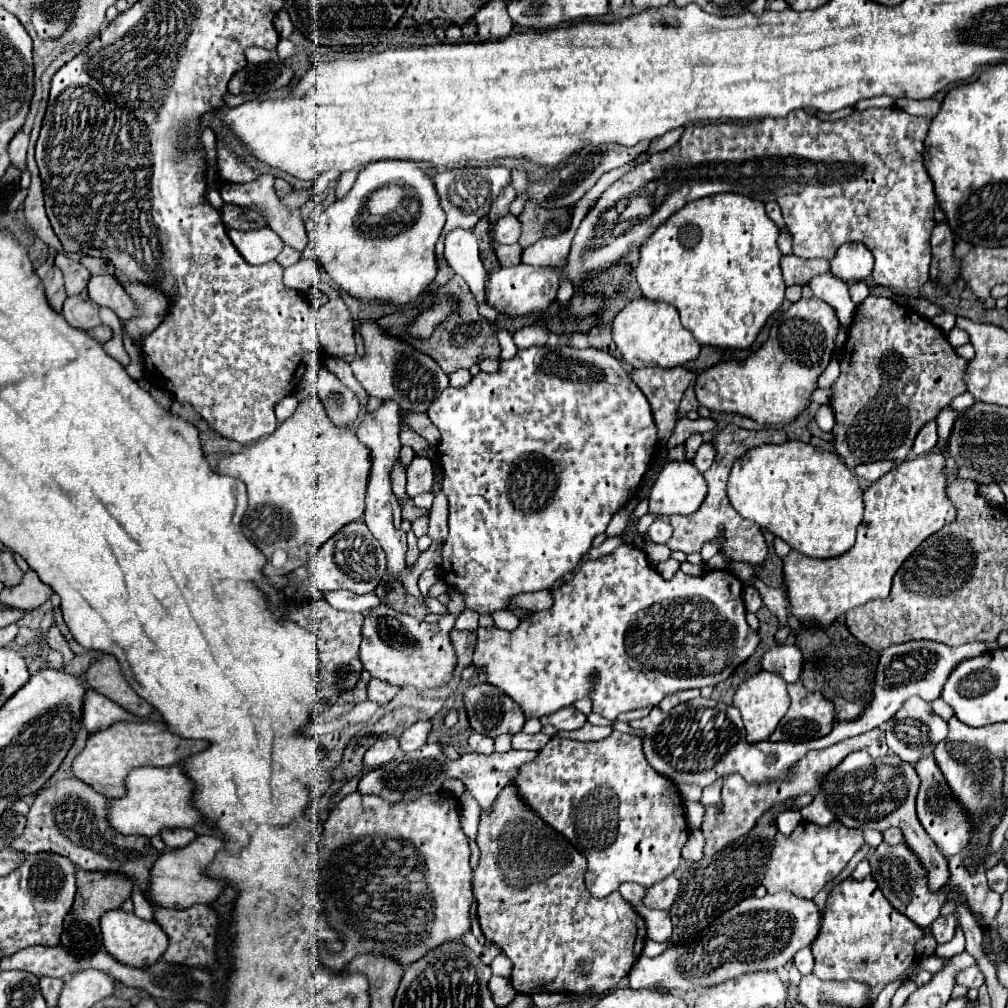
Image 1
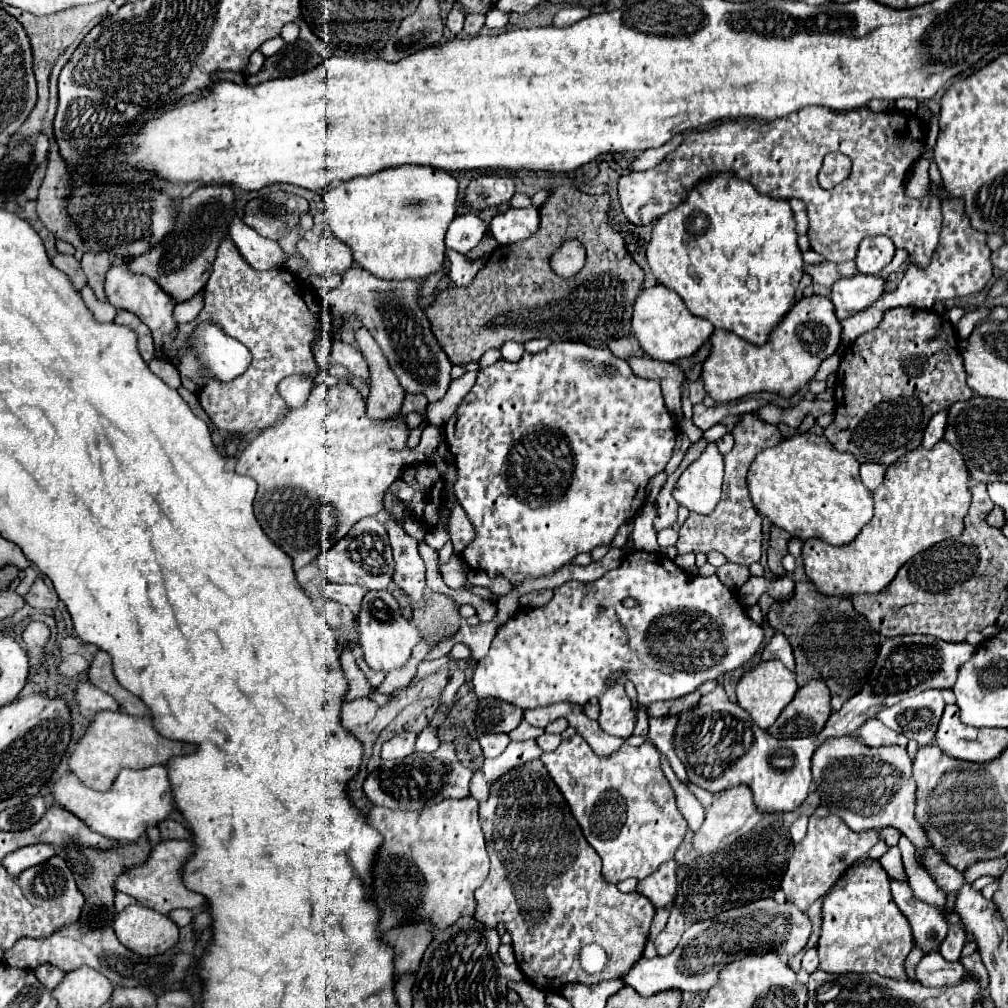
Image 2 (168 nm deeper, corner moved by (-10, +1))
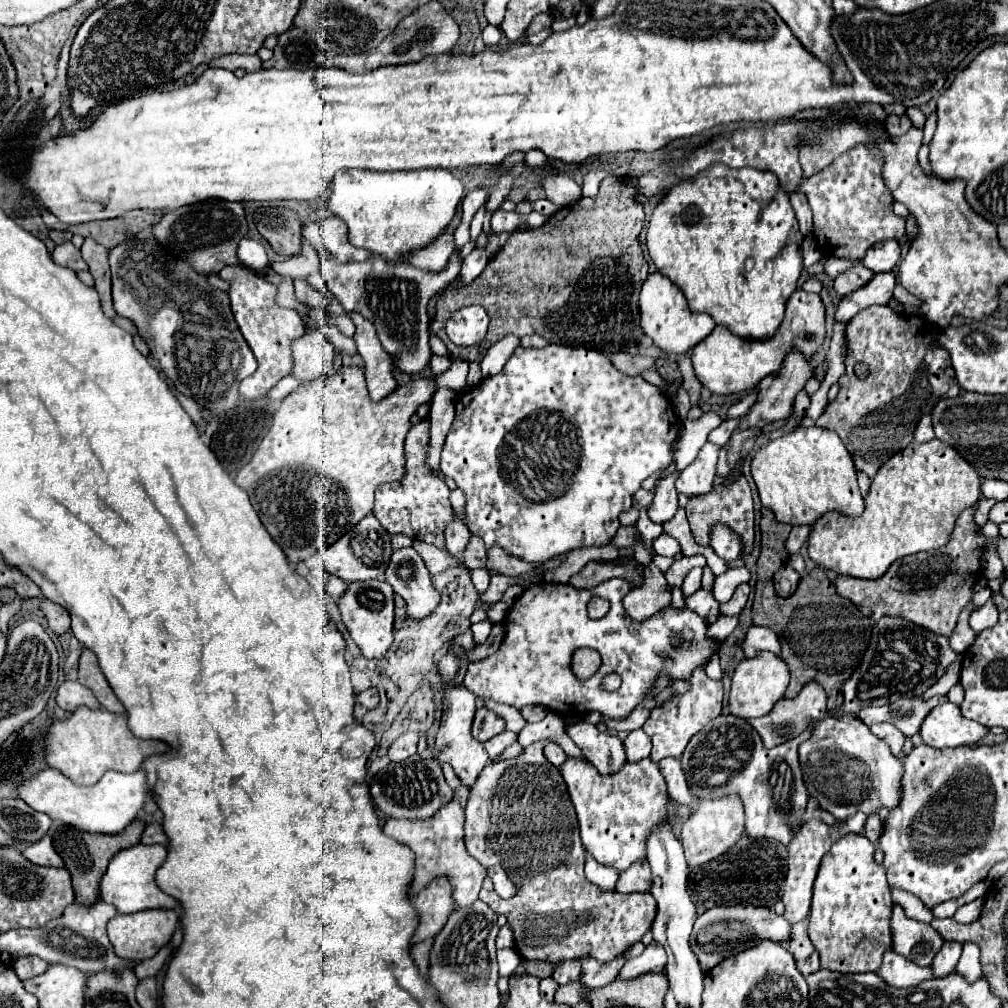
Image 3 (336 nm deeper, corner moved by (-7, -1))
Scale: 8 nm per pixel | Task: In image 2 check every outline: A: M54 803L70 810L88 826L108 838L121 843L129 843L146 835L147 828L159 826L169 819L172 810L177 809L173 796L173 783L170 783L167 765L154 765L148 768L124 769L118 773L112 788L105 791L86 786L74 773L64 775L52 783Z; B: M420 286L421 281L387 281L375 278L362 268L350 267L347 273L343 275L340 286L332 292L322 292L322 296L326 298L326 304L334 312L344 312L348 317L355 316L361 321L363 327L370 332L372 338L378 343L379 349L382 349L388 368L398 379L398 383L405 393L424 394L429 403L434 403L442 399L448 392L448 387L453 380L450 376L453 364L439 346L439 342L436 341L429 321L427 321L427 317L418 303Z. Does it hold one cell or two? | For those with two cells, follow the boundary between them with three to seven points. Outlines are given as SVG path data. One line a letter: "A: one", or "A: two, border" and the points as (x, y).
A: one
B: one

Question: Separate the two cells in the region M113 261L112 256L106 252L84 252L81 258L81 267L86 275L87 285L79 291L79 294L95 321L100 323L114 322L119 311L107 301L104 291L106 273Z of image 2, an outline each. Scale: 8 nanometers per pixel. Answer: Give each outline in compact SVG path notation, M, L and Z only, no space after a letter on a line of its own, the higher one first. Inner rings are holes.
M84 252L81 258L81 267L86 275L87 286L94 291L94 295L102 301L107 301L104 283L106 273L112 266L114 259L109 253L87 253Z
M87 285L79 291L79 294L86 305L87 309L90 310L95 321L100 323L111 323L114 322L116 314L119 309L112 306L108 301L102 301L94 295L94 291Z

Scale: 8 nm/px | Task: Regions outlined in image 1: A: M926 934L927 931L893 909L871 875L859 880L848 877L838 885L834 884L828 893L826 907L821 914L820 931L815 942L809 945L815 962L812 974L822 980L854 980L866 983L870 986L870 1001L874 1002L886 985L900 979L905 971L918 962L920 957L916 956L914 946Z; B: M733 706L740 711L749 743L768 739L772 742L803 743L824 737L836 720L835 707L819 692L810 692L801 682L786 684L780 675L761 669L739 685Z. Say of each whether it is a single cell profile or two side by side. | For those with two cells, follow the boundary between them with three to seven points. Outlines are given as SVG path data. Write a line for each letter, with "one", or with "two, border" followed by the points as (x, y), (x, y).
A: one
B: two, border (787, 684), (786, 690), (790, 699), (788, 708), (768, 738)

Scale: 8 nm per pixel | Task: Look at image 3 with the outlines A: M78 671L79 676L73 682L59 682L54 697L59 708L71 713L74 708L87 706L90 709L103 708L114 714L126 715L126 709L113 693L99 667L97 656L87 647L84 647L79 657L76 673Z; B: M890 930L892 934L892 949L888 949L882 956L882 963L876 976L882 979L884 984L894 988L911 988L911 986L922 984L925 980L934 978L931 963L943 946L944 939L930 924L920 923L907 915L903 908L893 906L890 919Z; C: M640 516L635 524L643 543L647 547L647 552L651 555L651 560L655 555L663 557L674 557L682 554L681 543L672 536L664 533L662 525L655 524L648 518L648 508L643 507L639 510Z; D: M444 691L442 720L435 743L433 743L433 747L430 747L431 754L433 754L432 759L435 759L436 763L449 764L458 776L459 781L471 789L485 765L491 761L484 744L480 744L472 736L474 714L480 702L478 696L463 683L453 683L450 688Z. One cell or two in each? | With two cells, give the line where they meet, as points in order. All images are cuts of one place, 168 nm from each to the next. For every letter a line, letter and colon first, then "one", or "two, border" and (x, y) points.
A: two, border (75, 679), (93, 694), (102, 707)
B: two, border (892, 948), (911, 962), (922, 967), (929, 967)
C: two, border (664, 533), (661, 533), (652, 542), (655, 554)
D: one

